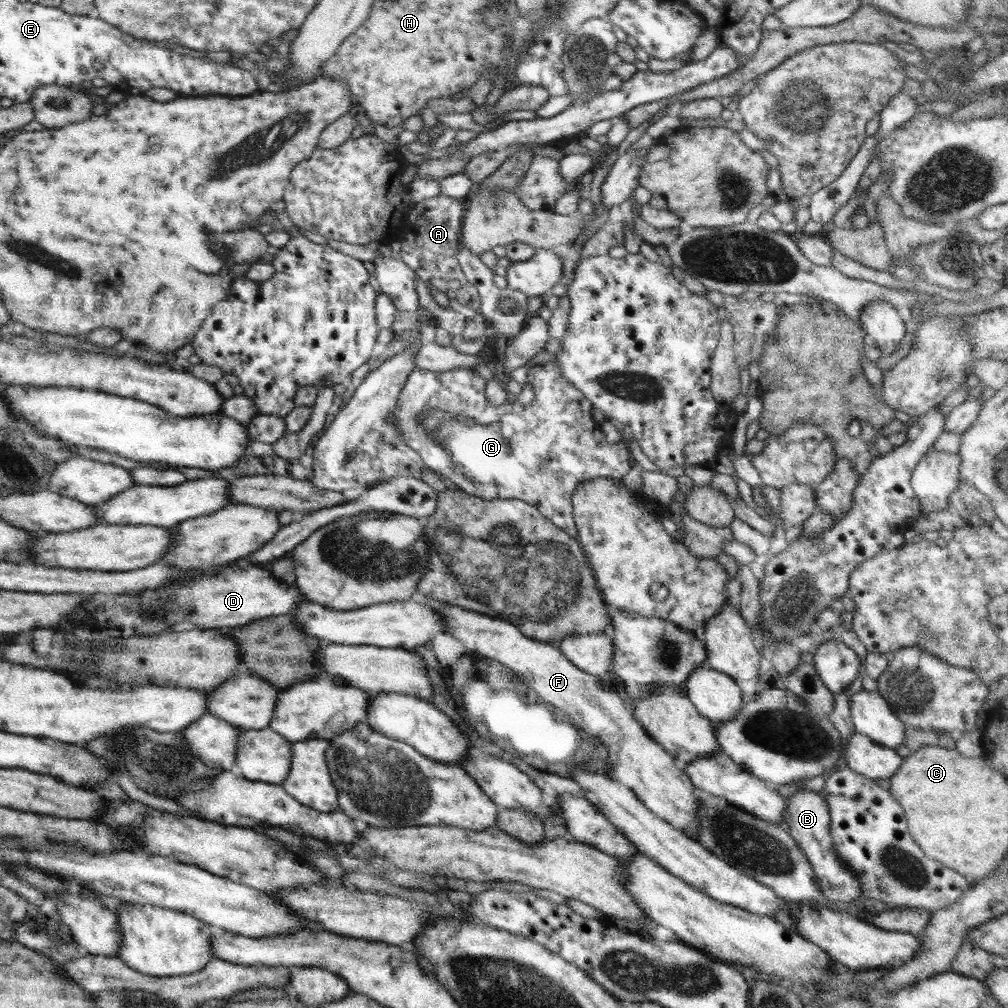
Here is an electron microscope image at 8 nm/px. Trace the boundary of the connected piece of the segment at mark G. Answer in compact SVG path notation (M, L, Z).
M553 361L528 367L526 378L535 392L534 400L528 406L522 406L513 397L496 406L486 398L487 380L474 368L455 368L446 372L415 368L403 384L389 421L397 424L403 441L421 456L426 468L442 478L450 478L461 491L484 500L518 499L527 502L552 524L575 537L577 526L571 500L576 488L600 477L623 479L631 471L631 452L623 440L612 444L606 441L601 423L592 418L592 403L563 377Z

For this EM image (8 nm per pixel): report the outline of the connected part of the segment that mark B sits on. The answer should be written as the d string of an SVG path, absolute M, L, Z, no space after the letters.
M800 786L787 802L787 815L784 818L784 828L796 841L800 850L806 855L812 865L816 882L821 892L830 902L850 902L861 899L861 886L859 878L838 858L836 849L830 837L830 813L828 803L820 796L820 793L810 790L806 786Z

